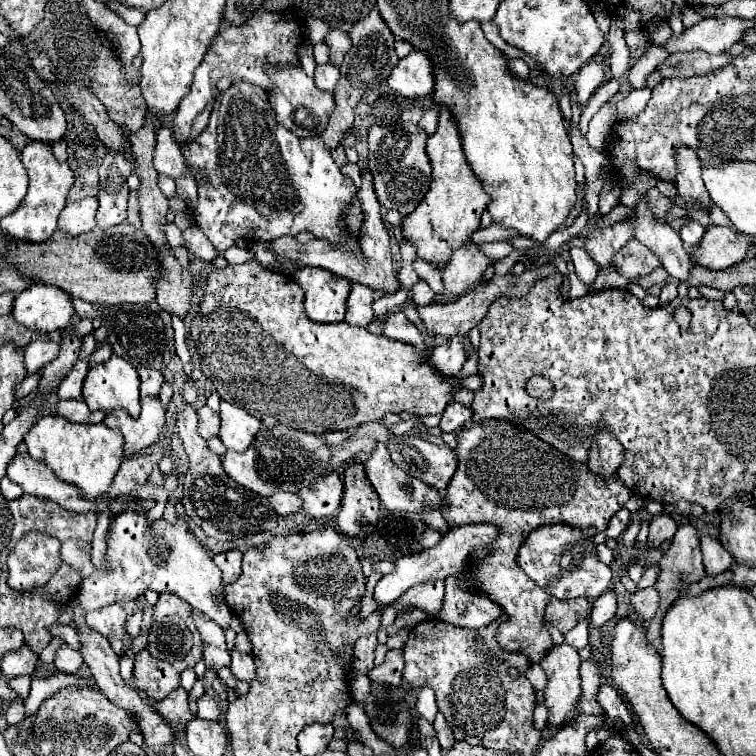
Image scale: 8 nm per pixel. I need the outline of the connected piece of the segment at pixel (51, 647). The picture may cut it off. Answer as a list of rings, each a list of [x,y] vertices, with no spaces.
[[[54,638],[39,655],[38,664],[52,664],[56,650],[58,649],[58,646],[62,646],[62,644],[64,644],[62,638]]]

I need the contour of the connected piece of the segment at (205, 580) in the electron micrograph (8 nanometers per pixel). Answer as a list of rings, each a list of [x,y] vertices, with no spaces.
[[[120,512],[108,536],[106,558],[110,566],[108,572],[98,570],[82,580],[76,600],[84,612],[100,610],[116,602],[134,602],[138,596],[144,596],[146,590],[154,590],[158,594],[172,592],[180,596],[220,624],[220,628],[228,628],[232,614],[220,596],[222,572],[212,562],[210,550],[184,522],[166,522],[164,518],[148,520],[144,512]]]

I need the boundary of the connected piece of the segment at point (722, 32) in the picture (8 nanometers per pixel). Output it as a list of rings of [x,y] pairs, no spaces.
[[[718,16],[718,18],[704,18],[696,26],[682,32],[680,38],[670,38],[664,48],[674,52],[692,52],[704,50],[708,54],[722,54],[732,44],[744,38],[744,32],[752,28],[752,20],[734,18],[734,16]]]

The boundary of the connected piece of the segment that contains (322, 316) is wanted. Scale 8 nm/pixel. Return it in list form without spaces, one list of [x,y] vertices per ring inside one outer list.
[[[304,266],[294,274],[304,290],[304,308],[314,322],[342,322],[346,314],[346,298],[350,282],[314,266]]]

